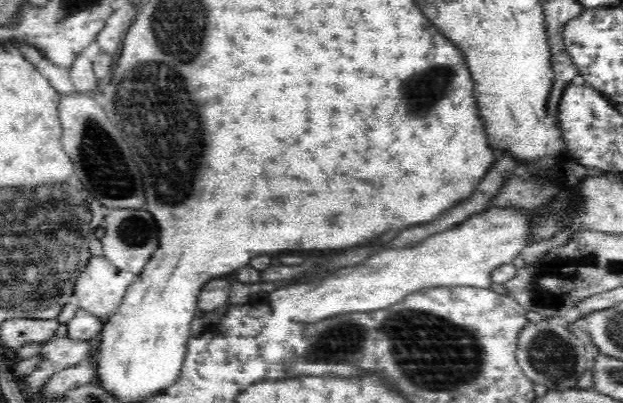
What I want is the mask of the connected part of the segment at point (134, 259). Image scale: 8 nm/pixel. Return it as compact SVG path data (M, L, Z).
M110 209L111 214L105 216L105 233L101 238L103 242L103 256L117 268L125 269L134 275L141 274L150 256L158 248L159 227L157 221L149 211L143 209Z

